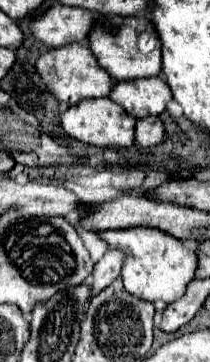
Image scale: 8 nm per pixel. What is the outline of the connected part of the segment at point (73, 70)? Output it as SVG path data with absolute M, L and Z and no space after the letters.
M67 44L67 46L43 52L35 62L35 70L41 76L41 80L45 82L45 86L49 86L49 92L59 102L67 102L67 104L75 104L83 98L107 96L113 86L111 76L97 64L89 46L85 46L85 44Z

